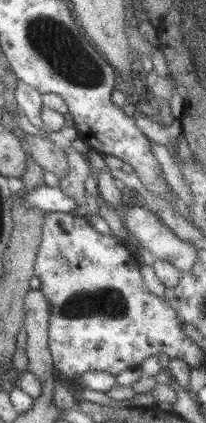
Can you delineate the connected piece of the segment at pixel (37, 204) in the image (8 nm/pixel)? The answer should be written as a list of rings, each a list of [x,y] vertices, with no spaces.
[[[45,182],[26,196],[26,203],[34,209],[47,212],[67,212],[78,208],[76,201],[64,195],[60,187],[52,187]]]

